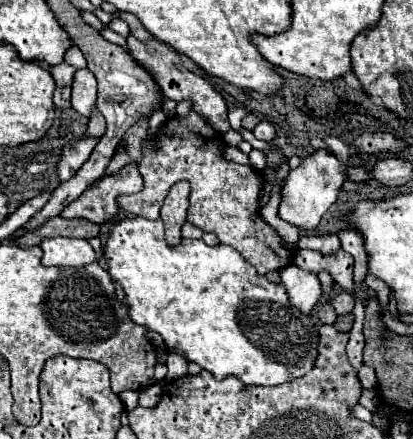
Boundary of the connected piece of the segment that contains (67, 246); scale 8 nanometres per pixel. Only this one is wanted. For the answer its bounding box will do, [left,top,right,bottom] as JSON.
[40,237,96,267]

